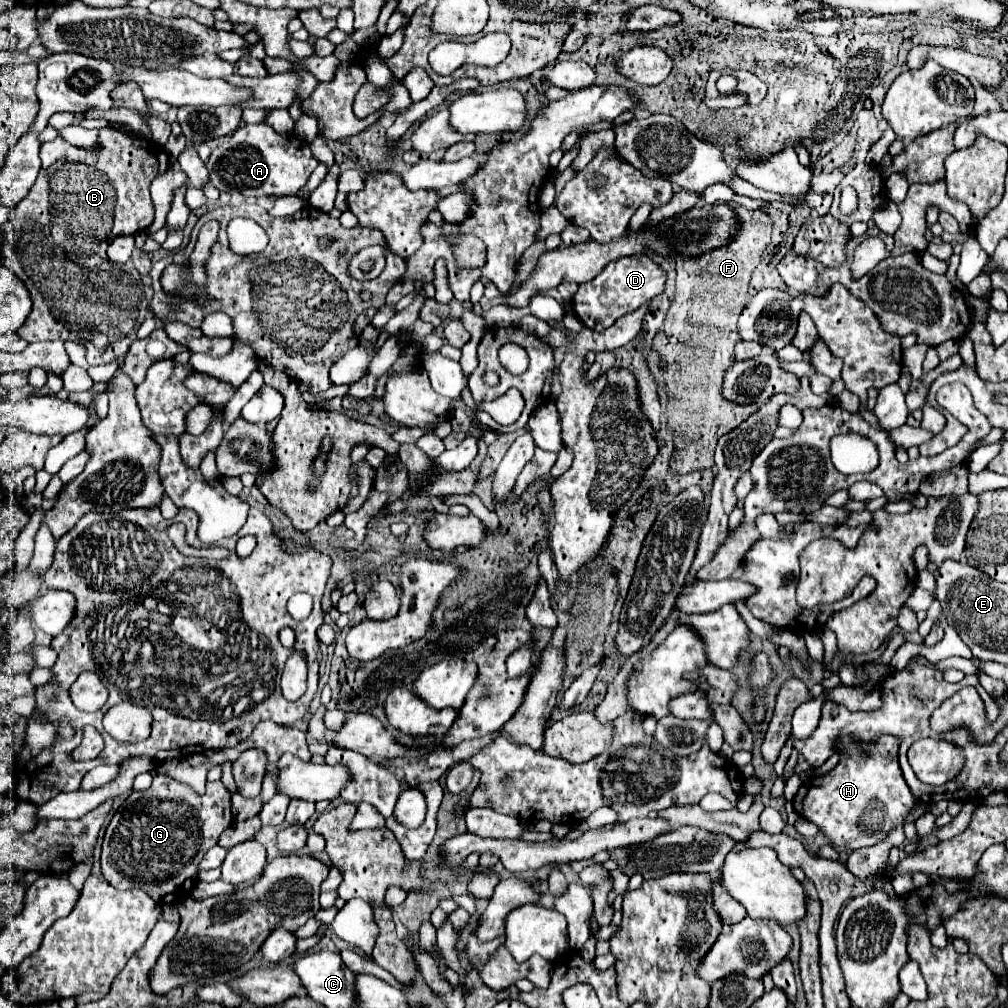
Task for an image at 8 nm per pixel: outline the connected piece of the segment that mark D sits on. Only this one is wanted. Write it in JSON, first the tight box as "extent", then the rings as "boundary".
{"extent":[573,255,665,331],"boundary":[[[647,255],[621,257],[617,261],[611,261],[595,279],[579,285],[579,291],[573,297],[573,309],[585,327],[593,331],[603,331],[609,325],[613,325],[619,317],[651,301],[655,293],[663,289],[663,285],[665,273],[653,259],[649,259]]]}

